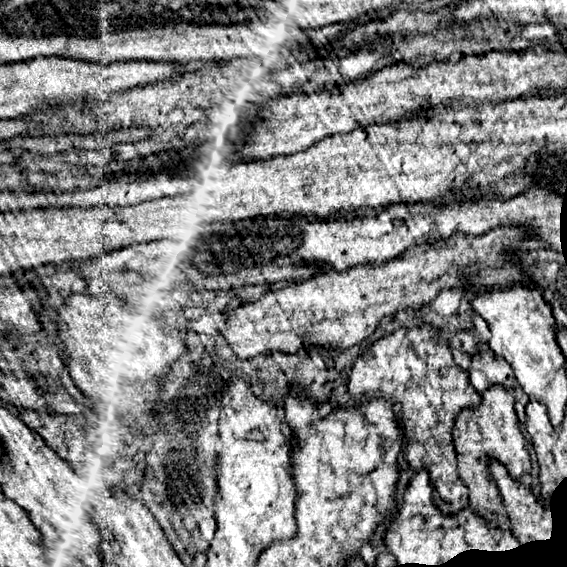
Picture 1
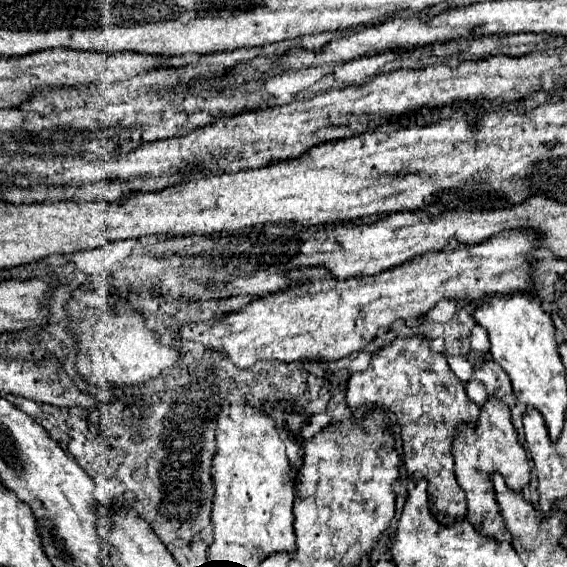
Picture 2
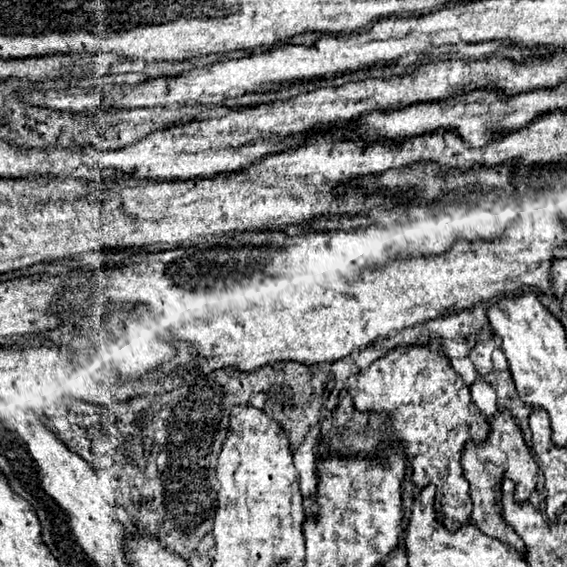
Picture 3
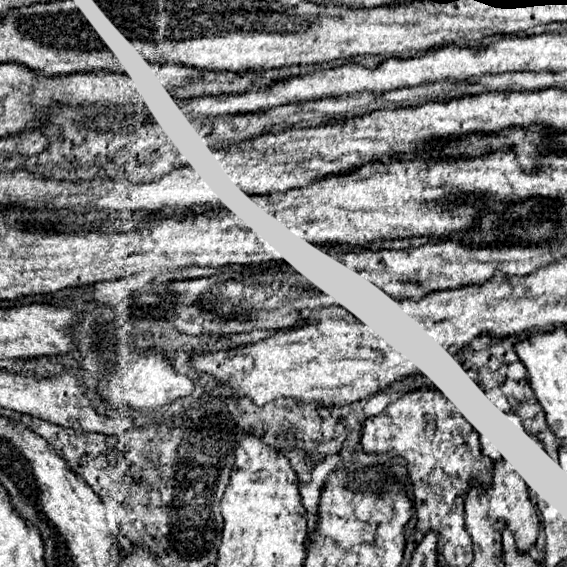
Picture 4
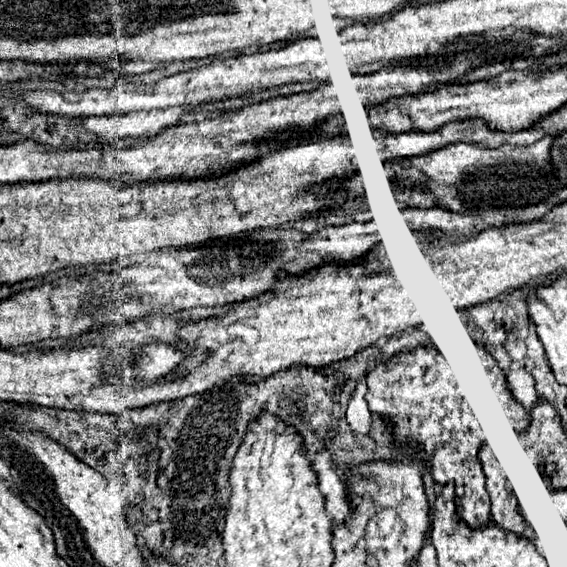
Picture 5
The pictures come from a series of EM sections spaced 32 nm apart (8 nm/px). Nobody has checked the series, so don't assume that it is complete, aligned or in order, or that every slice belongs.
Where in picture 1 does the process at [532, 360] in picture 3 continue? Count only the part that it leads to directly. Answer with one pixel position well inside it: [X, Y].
[522, 326]

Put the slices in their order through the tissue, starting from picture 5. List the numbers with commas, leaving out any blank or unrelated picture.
5, 3, 4, 2, 1

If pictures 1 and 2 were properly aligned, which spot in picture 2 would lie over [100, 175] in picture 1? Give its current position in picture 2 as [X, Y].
[103, 167]

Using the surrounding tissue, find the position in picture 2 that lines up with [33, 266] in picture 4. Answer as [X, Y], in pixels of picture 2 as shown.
[16, 237]

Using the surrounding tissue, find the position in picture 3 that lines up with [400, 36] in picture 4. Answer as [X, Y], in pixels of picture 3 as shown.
[336, 14]

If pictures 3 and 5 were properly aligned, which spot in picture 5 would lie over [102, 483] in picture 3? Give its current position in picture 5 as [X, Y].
[112, 494]

